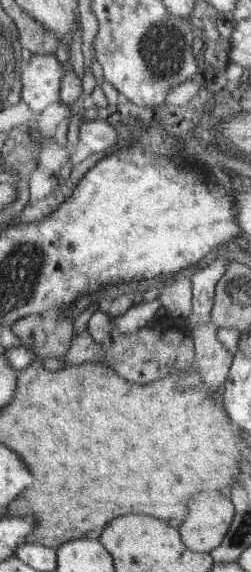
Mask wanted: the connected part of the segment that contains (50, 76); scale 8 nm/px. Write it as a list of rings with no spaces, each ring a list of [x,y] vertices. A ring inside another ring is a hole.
[[[34,54],[21,73],[21,101],[40,113],[50,104],[60,102],[59,88],[64,70],[54,54]]]

